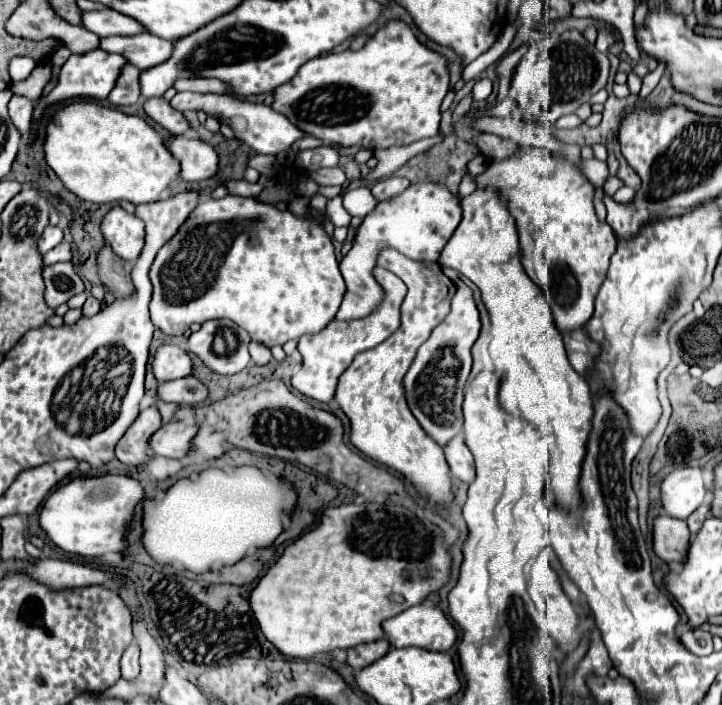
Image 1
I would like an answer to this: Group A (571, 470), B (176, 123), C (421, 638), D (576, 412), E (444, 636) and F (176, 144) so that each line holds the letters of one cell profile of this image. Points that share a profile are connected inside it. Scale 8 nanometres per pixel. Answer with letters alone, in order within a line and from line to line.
A D
B
C E
F

